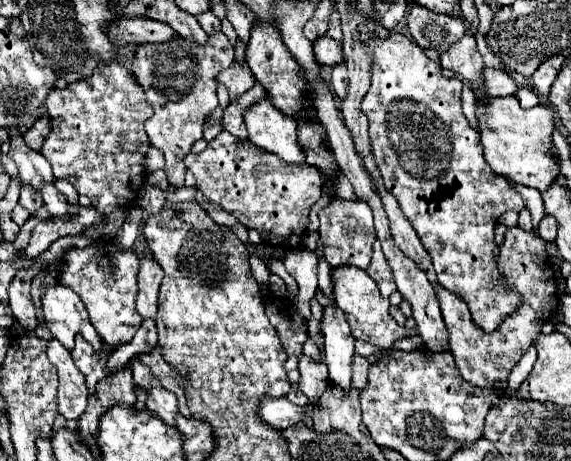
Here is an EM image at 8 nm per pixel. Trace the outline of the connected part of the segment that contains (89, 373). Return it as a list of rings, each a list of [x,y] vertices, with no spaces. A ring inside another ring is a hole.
[[[81,334],[75,338],[75,348],[71,350],[71,358],[75,366],[83,372],[89,394],[95,392],[95,386],[99,380],[113,376],[117,372],[117,370],[107,368],[107,360],[111,354],[113,354],[113,348],[109,344],[101,344],[101,350],[97,352]]]

